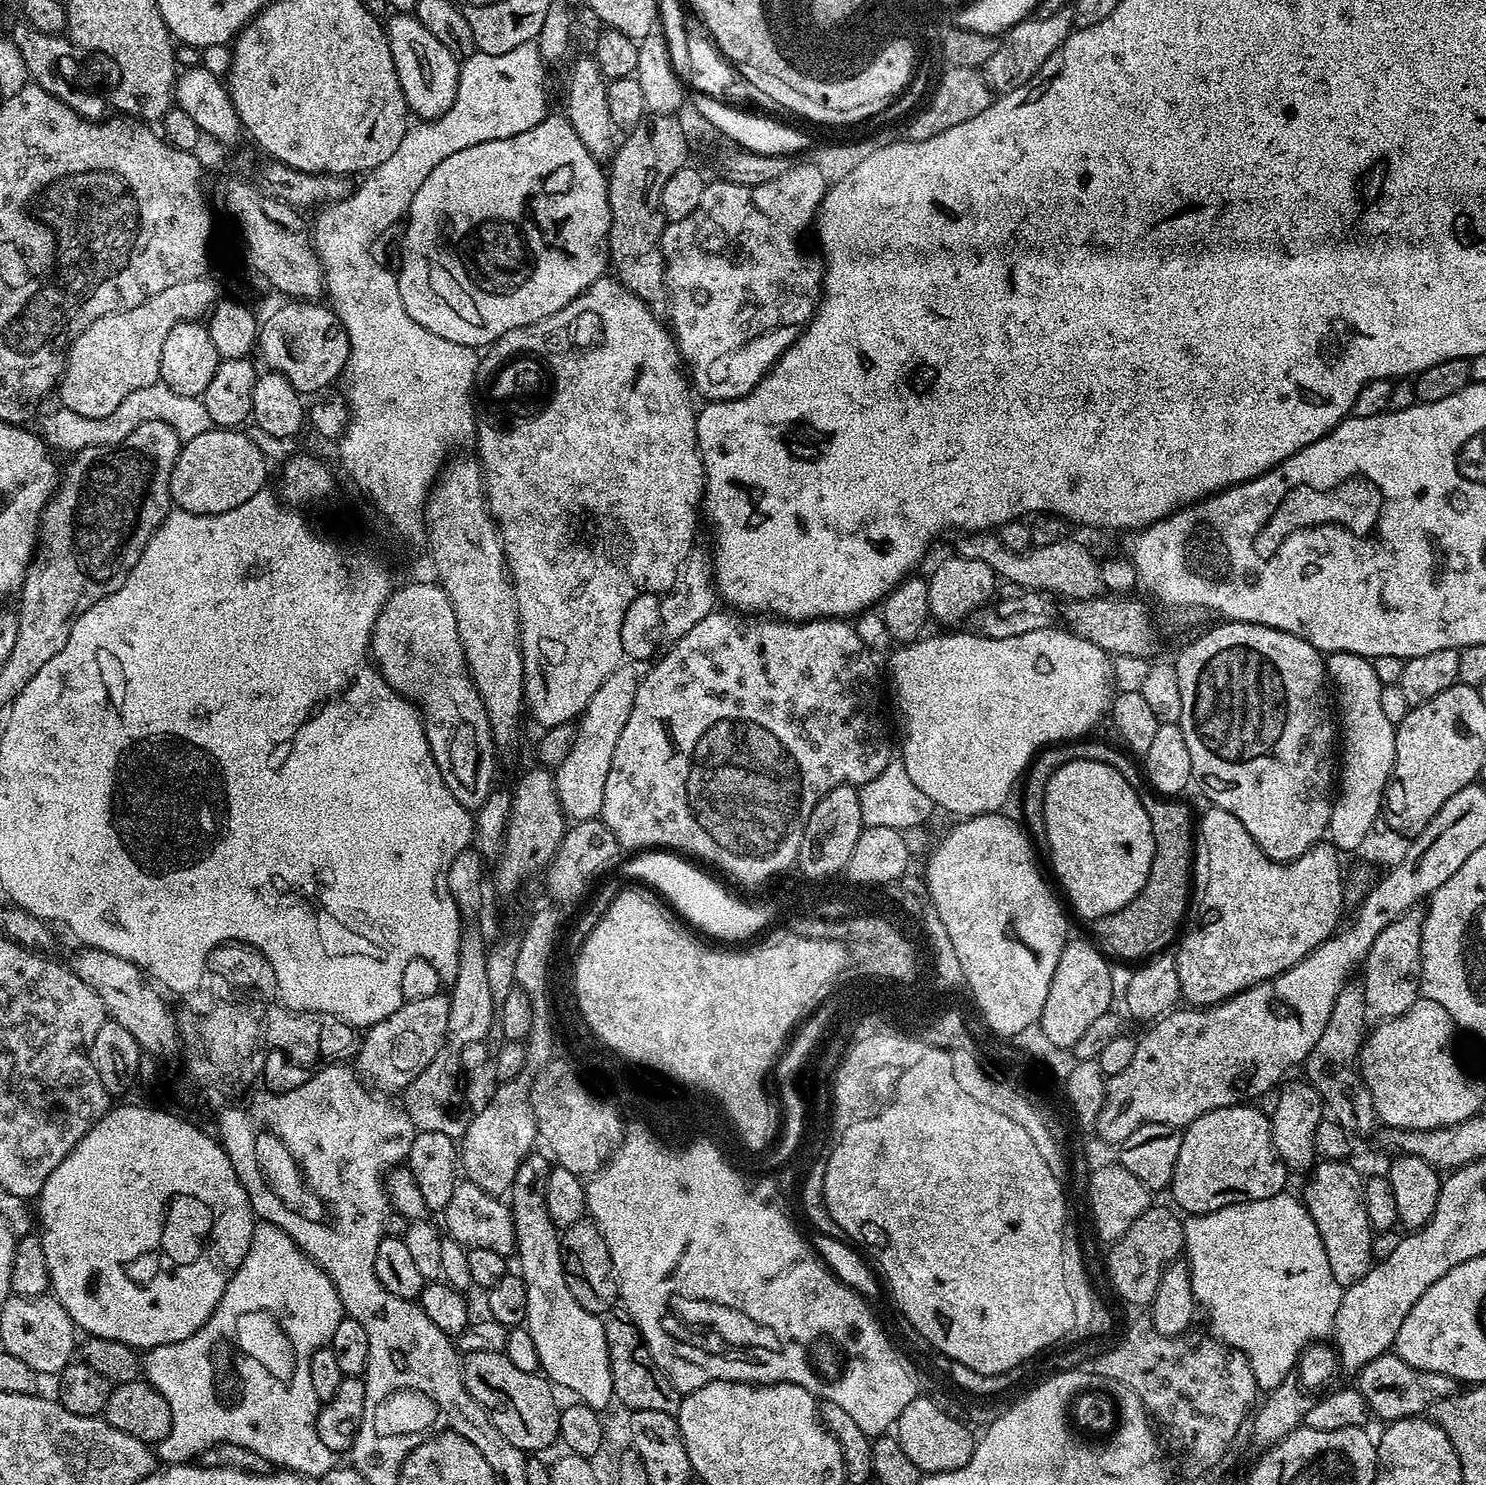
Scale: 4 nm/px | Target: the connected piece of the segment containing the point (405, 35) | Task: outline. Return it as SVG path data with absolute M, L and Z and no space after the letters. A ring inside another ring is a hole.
M398 12L389 17L389 20L386 20L386 31L390 42L390 54L394 58L398 82L408 103L408 111L413 117L420 116L416 118L424 122L437 120L438 117L444 116L446 110L450 110L450 106L454 106L456 101L460 81L460 64L457 57L452 56L450 50L446 50L446 46L442 46L442 42L438 42L438 38L434 38L434 34L430 34L430 30L426 30L426 26L422 26L422 22L416 20L415 15Z

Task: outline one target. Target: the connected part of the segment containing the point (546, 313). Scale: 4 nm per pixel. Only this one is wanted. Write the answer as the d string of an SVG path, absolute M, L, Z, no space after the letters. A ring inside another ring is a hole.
M545 115L544 120L538 122L538 126L534 126L517 136L511 136L505 140L482 142L481 144L475 144L474 146L463 148L454 154L450 154L450 158L438 162L438 166L434 166L434 170L427 172L422 186L418 186L418 194L414 194L414 198L410 202L406 213L406 225L408 224L408 229L404 232L404 245L400 248L400 268L398 267L398 271L396 272L396 281L398 282L398 294L402 294L402 306L406 306L406 314L410 314L410 318L414 318L414 322L418 322L418 326L426 326L426 330L430 330L430 334L438 334L438 338L450 338L450 342L458 342L462 346L470 346L477 350L483 349L485 346L494 343L498 338L502 338L502 334L506 334L506 330L530 326L534 322L550 318L550 314L558 314L558 310L562 310L562 306L566 306L574 298L578 298L578 294L585 292L593 282L605 275L606 269L609 267L608 231L611 228L611 208L610 202L608 201L609 177L606 175L605 169L604 172L600 169L603 168L601 161L595 160L586 150L586 146L582 146L582 138L578 138L578 134L574 134L574 126L569 122L567 115L552 115Z

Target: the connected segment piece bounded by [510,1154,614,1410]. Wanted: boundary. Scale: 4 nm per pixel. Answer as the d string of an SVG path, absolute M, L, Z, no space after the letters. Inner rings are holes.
M529 1154L522 1162L522 1166L518 1166L516 1180L510 1189L510 1197L512 1196L510 1207L516 1231L515 1255L520 1256L518 1275L524 1279L526 1286L526 1327L534 1340L534 1347L540 1359L539 1371L557 1389L565 1388L566 1391L573 1392L576 1395L573 1397L577 1401L588 1404L597 1410L604 1410L614 1400L604 1321L597 1313L578 1306L574 1294L570 1294L570 1286L564 1273L562 1236L556 1223L550 1218L550 1210L546 1206L546 1182L550 1171L550 1160L547 1155L544 1155L545 1157L536 1155Z

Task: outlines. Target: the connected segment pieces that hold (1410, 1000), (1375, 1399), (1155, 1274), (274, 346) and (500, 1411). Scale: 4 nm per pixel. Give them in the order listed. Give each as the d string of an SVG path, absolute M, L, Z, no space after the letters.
M1414 907L1409 912L1403 912L1394 923L1386 926L1386 930L1382 930L1382 934L1378 934L1378 938L1374 938L1374 946L1370 946L1362 965L1364 1001L1373 1017L1400 1016L1421 999L1420 955L1423 925L1424 912L1419 907Z
M1385 1354L1374 1358L1358 1373L1358 1387L1368 1403L1373 1417L1381 1416L1384 1422L1406 1420L1409 1416L1419 1416L1429 1411L1430 1405L1458 1391L1458 1382L1452 1376L1418 1370L1395 1354Z
M1149 1206L1134 1222L1134 1226L1130 1226L1130 1230L1126 1230L1126 1234L1122 1234L1122 1238L1109 1247L1112 1249L1108 1252L1108 1276L1112 1279L1112 1288L1128 1304L1151 1305L1165 1268L1184 1251L1184 1225L1181 1217L1171 1207L1168 1208Z
M286 302L286 305L276 309L259 327L259 333L257 335L257 347L258 353L260 352L263 360L266 362L265 367L273 372L282 374L290 382L296 390L300 392L302 396L308 396L314 392L318 392L330 385L335 379L336 381L341 377L343 373L346 361L349 358L349 336L346 334L345 327L342 326L341 320L337 318L336 313L332 311L331 307L327 305L318 306L319 304L314 302Z
M473 1352L463 1361L462 1371L466 1390L484 1407L484 1411L492 1419L493 1426L500 1431L502 1438L506 1438L506 1442L510 1442L525 1454L540 1454L543 1448L557 1443L561 1405L556 1404L557 1393L543 1375L518 1369L504 1352Z

